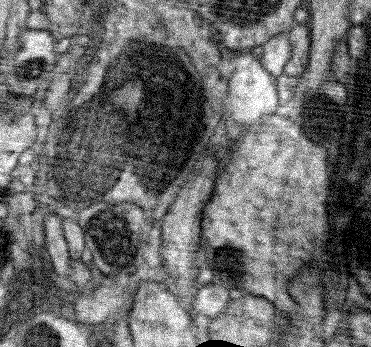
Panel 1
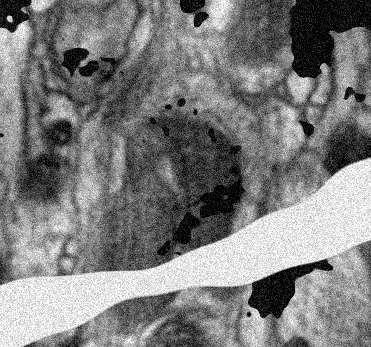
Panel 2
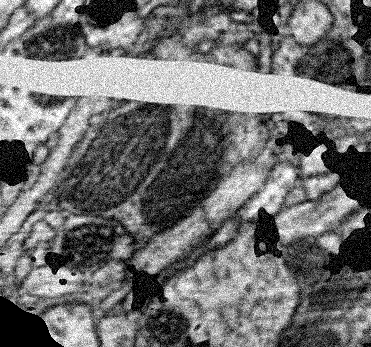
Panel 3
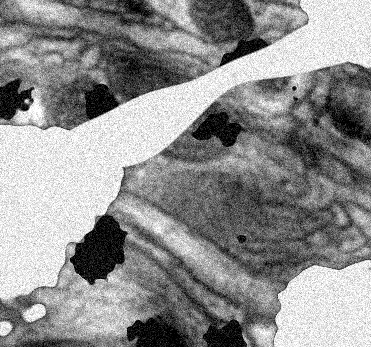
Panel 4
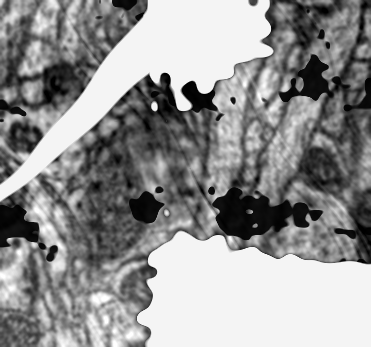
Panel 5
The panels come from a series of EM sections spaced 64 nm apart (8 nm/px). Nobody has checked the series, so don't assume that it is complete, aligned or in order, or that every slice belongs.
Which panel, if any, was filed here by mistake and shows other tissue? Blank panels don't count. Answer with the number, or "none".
none

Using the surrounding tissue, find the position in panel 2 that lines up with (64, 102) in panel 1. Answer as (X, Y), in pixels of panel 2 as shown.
(98, 183)

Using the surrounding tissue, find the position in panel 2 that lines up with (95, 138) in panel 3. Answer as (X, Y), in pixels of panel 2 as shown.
(110, 234)

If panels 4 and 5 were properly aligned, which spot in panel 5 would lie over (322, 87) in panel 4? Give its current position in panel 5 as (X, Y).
(0, 92)

